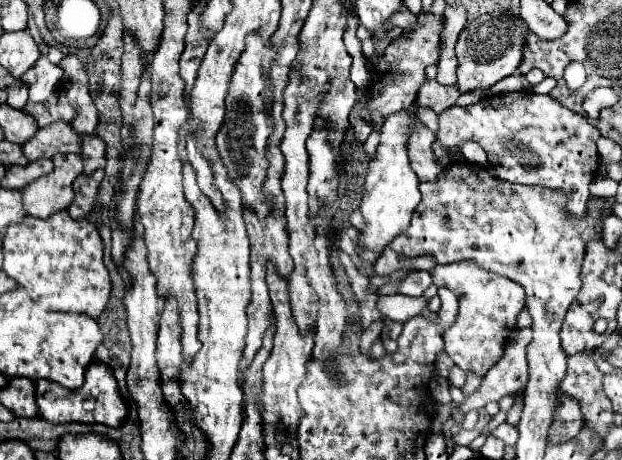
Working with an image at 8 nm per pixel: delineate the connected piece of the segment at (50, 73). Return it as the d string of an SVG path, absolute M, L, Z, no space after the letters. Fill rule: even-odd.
M42 55L32 69L26 71L22 77L22 83L26 83L30 101L32 103L42 103L46 101L62 83L62 69L54 63L48 61L46 55Z

